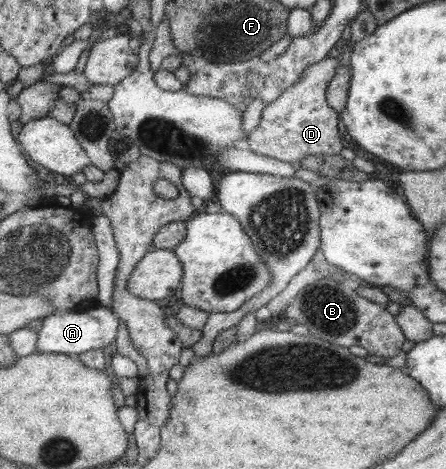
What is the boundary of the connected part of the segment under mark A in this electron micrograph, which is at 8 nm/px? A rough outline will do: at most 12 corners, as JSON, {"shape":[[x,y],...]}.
{"shape":[[101,304],[53,312],[38,353],[83,354],[115,342],[121,319]]}

